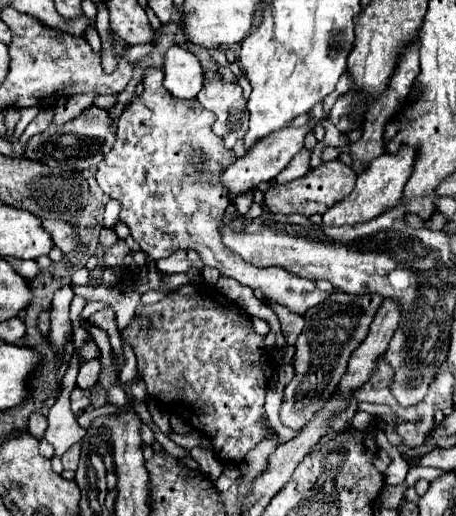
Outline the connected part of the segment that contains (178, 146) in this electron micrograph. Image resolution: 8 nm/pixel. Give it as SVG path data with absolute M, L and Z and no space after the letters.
M146 69L144 77L144 93L132 101L130 107L120 115L118 119L118 139L112 147L112 151L100 161L98 165L98 185L110 199L116 199L122 205L120 211L120 221L128 225L130 235L134 241L140 245L140 249L152 259L158 261L162 257L172 255L178 249L194 249L202 255L204 265L216 267L222 275L236 279L242 285L262 289L264 295L294 313L302 315L310 307L326 301L332 291L320 291L314 281L302 279L296 275L290 275L282 267L266 267L258 269L250 263L246 263L238 253L230 251L224 247L222 237L218 233L222 217L226 207L230 205L230 193L224 189L220 181L220 173L236 161L234 153L224 147L224 141L212 133L212 123L214 123L214 113L206 111L196 99L182 101L174 99L162 85L162 71L160 69Z

